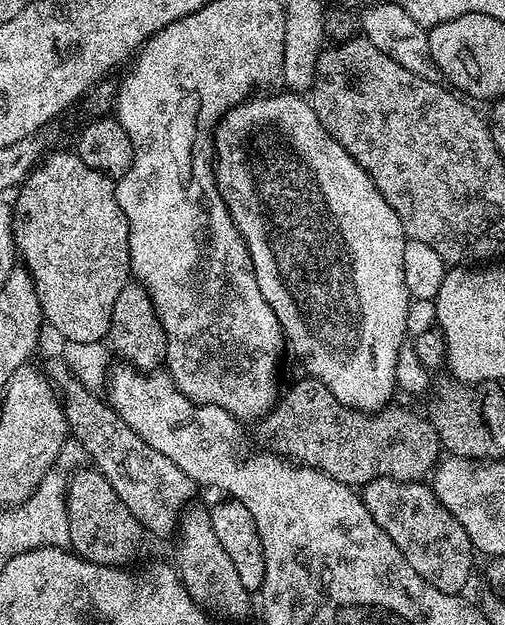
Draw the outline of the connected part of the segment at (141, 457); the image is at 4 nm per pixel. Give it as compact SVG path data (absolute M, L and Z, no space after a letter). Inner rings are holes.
M55 357L44 370L51 383L60 392L62 406L66 408L66 425L71 436L82 442L84 450L90 454L93 466L116 489L116 497L124 501L124 505L142 524L147 532L154 535L173 536L176 524L183 511L195 498L196 484L176 461L164 457L148 441L144 441L134 430L115 413L109 402L97 399L91 388L85 387L70 372L65 359Z

